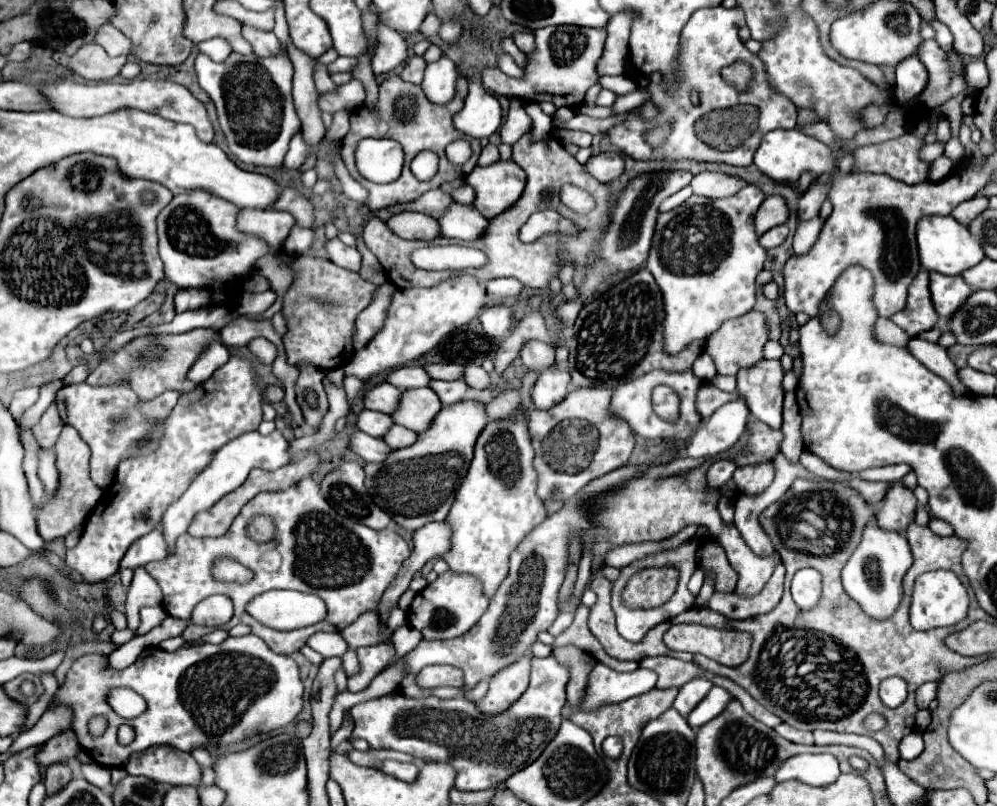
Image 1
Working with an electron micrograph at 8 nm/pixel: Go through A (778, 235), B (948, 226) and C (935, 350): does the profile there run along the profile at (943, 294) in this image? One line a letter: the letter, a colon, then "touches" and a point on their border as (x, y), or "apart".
A: apart
B: touches (944, 273)
C: apart

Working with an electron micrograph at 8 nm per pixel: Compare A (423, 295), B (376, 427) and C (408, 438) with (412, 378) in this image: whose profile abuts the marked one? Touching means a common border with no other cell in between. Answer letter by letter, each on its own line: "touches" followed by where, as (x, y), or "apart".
A: touches (399, 367)
B: apart
C: apart

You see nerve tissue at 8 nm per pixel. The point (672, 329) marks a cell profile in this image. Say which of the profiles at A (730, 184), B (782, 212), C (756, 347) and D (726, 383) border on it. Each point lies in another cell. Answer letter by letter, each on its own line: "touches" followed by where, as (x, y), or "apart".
A: touches (720, 198)
B: touches (754, 217)
C: touches (725, 321)
D: apart

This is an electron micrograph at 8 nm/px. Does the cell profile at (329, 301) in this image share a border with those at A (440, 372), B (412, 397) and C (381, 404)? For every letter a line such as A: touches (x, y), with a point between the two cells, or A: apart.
A: apart
B: apart
C: apart

